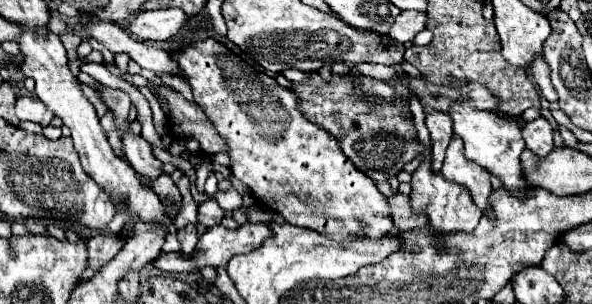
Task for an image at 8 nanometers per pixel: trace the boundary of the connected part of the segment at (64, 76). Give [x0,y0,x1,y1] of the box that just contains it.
[20,29,180,253]

